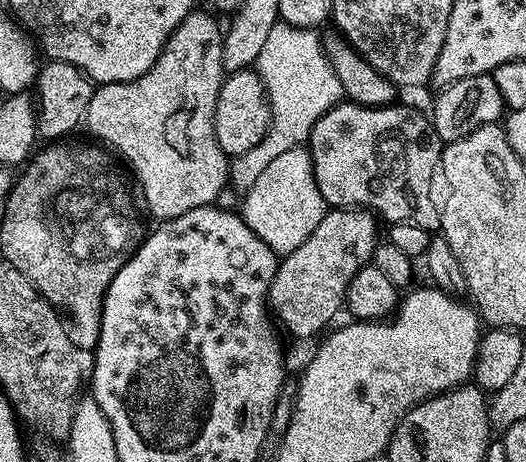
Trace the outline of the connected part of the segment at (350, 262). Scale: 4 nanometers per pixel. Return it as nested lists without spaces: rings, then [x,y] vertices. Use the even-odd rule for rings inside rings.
[[[330,208],[320,226],[296,250],[281,257],[268,297],[273,319],[294,336],[314,336],[338,311],[341,313],[352,278],[373,261],[374,250],[380,243],[377,223],[373,212]]]

